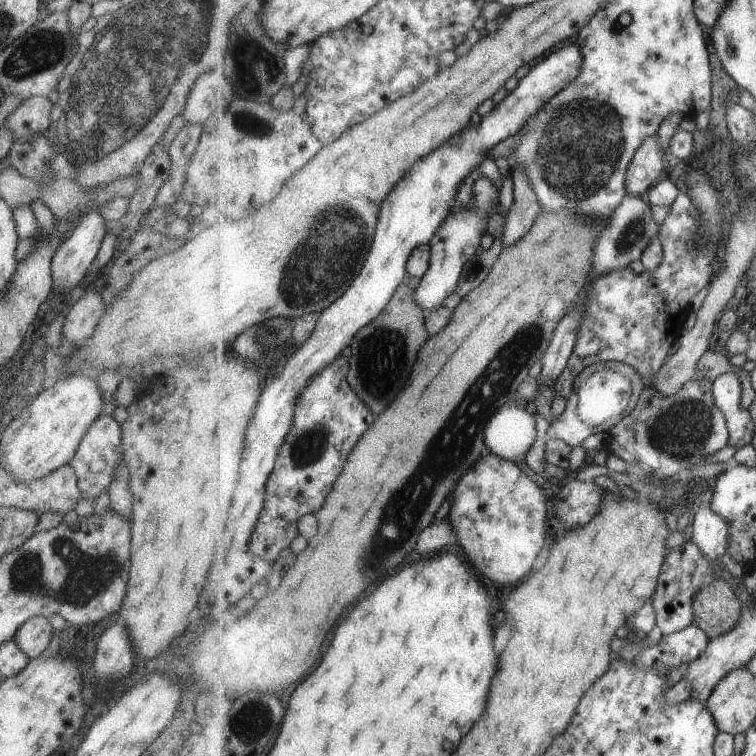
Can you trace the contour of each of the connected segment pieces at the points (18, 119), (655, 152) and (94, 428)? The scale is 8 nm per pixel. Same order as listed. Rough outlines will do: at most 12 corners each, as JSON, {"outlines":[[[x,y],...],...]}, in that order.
{"outlines":[[[47,97],[21,102],[2,126],[14,140],[48,127],[53,104]],[[658,134],[643,142],[626,174],[629,195],[646,197],[668,174]],[[100,415],[67,463],[80,494],[108,492],[123,463],[121,428]]]}

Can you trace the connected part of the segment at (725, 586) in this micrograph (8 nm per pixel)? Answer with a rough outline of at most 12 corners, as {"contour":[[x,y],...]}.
{"contour":[[725,577],[695,596],[694,624],[711,639],[740,622],[741,595]]}

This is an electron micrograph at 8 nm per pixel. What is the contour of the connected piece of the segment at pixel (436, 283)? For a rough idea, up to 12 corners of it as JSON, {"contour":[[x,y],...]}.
{"contour":[[479,177],[473,204],[454,210],[429,242],[414,294],[425,314],[456,292],[488,232],[499,187]]}

